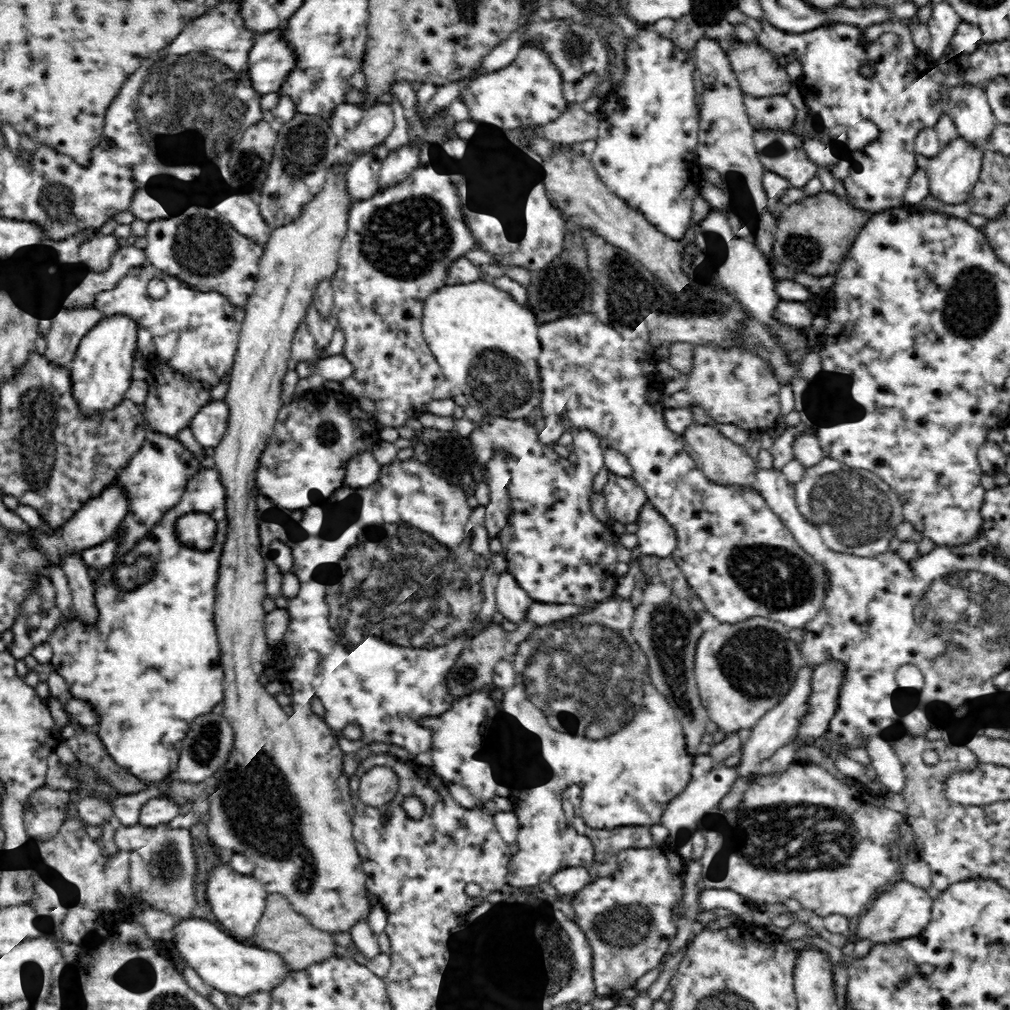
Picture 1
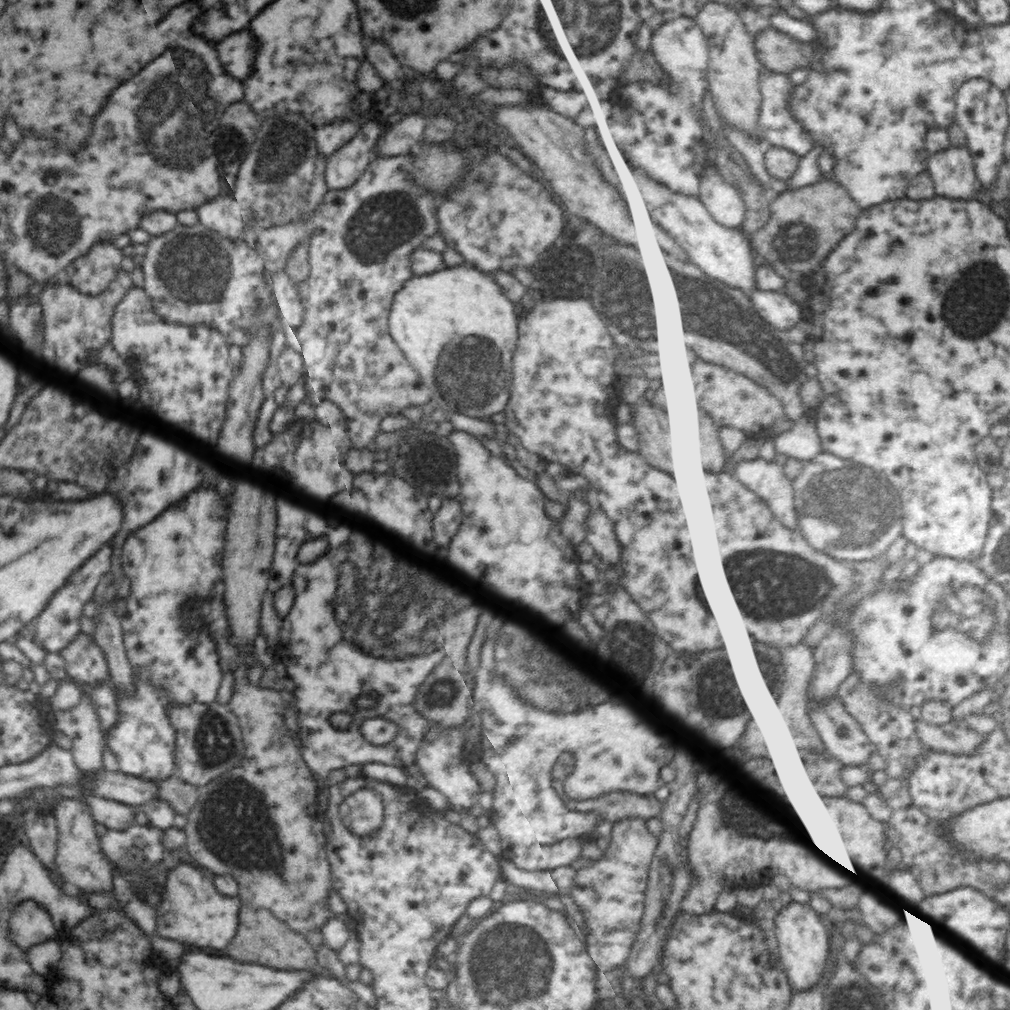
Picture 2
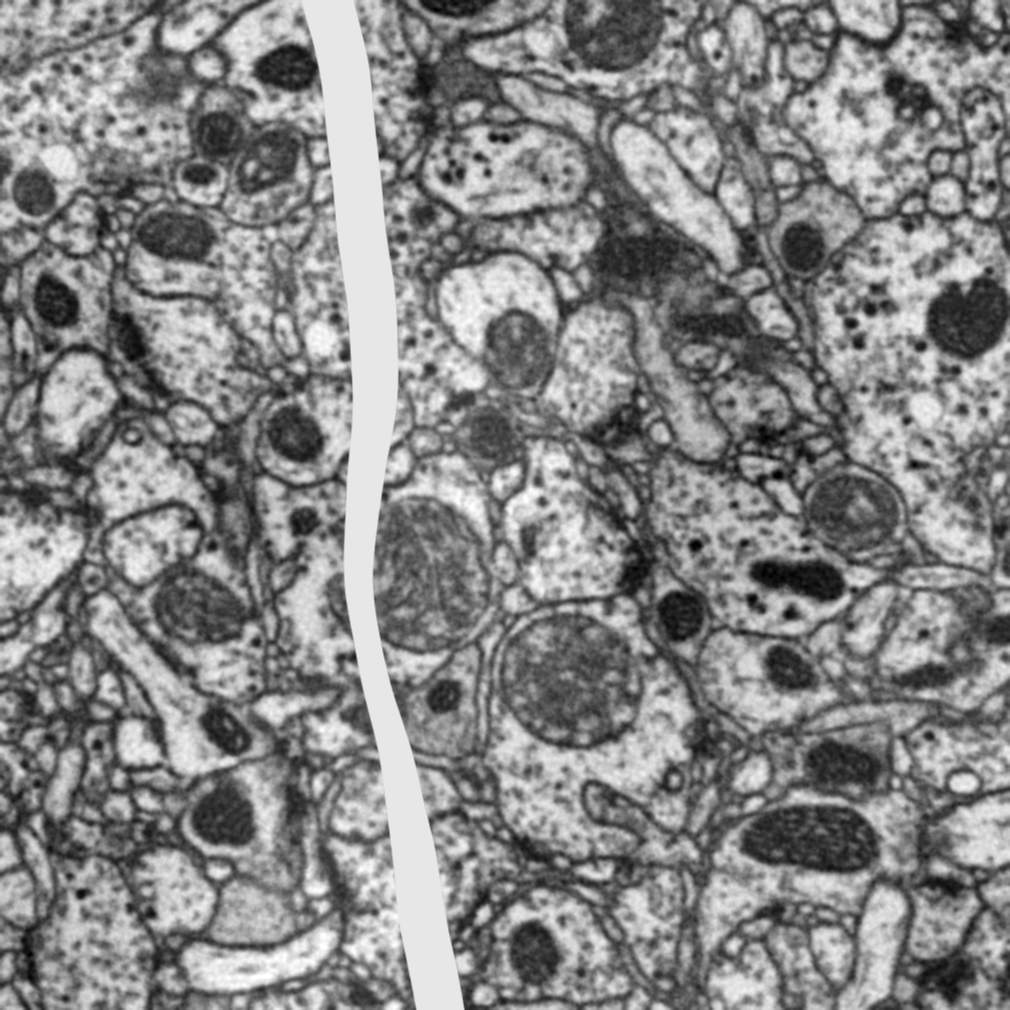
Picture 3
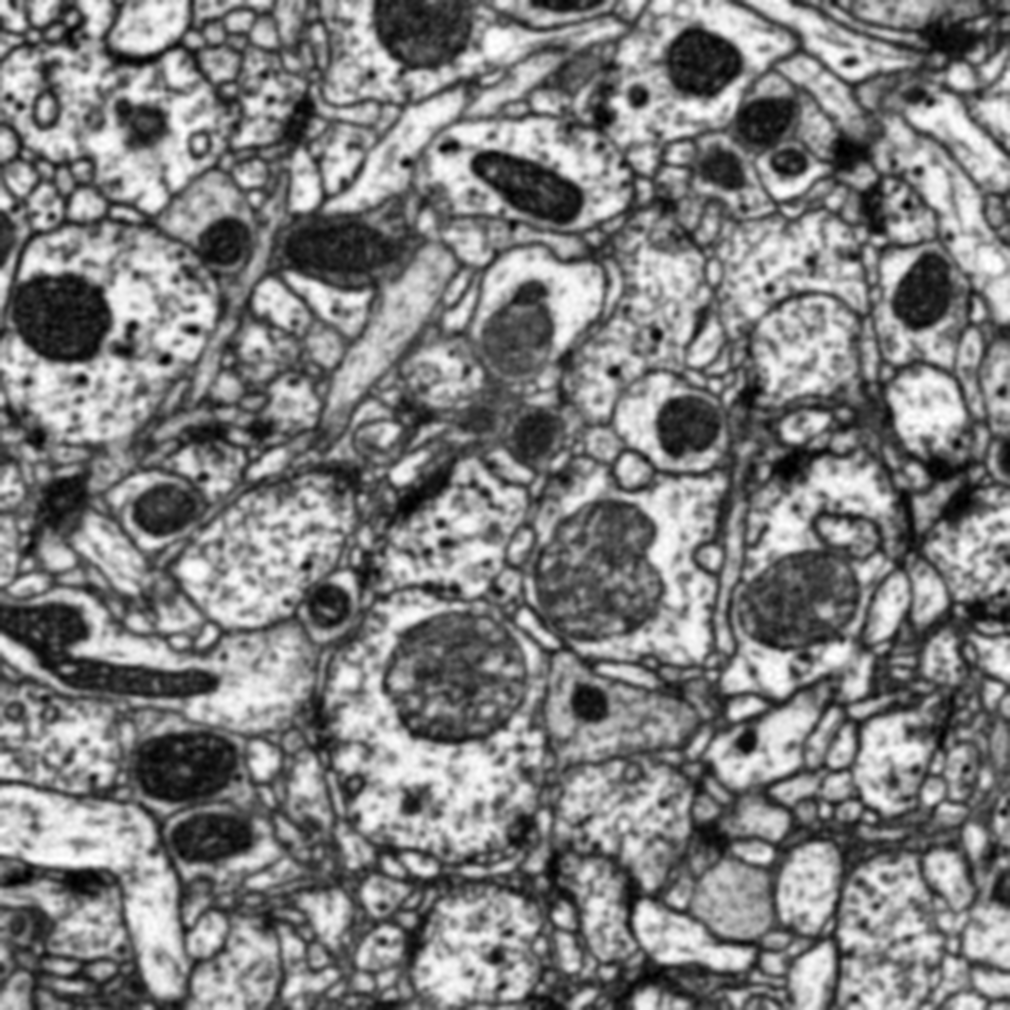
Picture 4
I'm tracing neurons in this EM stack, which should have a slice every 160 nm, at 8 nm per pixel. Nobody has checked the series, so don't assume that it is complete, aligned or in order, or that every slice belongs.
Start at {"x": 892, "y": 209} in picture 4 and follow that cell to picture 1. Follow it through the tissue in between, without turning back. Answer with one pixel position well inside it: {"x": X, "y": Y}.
{"x": 95, "y": 255}

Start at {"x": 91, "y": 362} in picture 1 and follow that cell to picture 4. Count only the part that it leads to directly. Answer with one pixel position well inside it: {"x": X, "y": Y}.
{"x": 925, "y": 407}

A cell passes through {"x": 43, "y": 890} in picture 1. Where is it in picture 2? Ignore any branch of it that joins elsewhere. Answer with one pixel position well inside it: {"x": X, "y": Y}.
{"x": 79, "y": 860}

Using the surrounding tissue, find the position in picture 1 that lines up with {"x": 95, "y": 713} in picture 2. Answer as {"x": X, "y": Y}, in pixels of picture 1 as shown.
{"x": 95, "y": 711}

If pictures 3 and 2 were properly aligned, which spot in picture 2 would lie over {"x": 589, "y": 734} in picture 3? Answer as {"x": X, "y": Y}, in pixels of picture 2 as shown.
{"x": 579, "y": 695}

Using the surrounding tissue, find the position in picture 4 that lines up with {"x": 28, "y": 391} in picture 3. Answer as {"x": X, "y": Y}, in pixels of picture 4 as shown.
{"x": 964, "y": 389}

